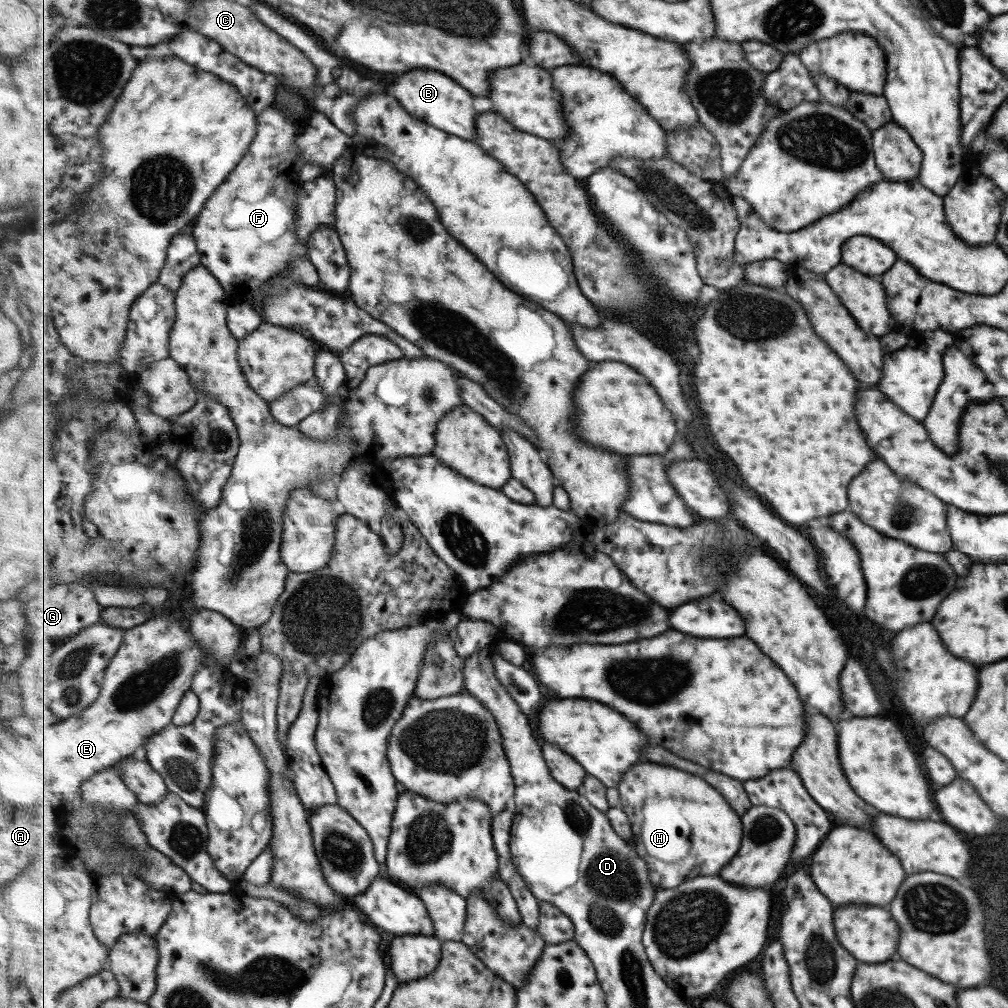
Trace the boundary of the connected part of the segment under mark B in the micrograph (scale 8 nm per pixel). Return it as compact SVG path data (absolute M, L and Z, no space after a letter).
M411 70L399 76L390 89L400 100L400 104L414 117L449 134L476 142L475 116L479 113L473 106L473 94L465 90L461 84L457 84L453 78L435 70Z

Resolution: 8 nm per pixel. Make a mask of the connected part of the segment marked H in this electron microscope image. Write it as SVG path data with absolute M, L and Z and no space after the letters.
M644 760L632 764L616 788L619 800L614 808L622 808L631 818L633 842L648 862L652 885L657 892L675 888L698 876L719 875L743 844L742 816L704 778Z

